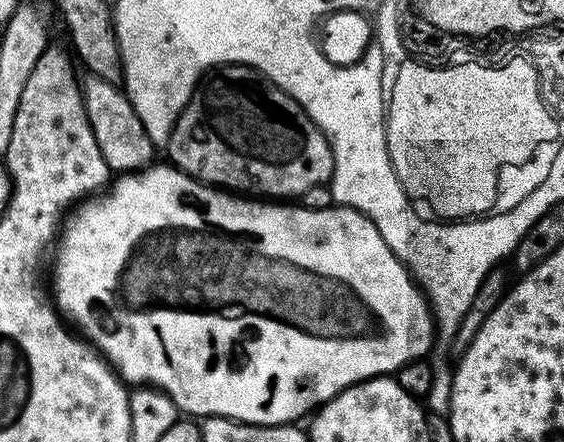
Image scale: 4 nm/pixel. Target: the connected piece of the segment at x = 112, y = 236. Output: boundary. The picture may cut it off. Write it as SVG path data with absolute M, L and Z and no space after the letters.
M149 164L135 172L121 173L116 178L118 179L117 182L115 179L107 192L81 201L78 208L73 209L62 223L62 229L58 234L58 245L55 247L55 250L57 249L56 263L52 266L53 295L51 294L51 297L54 299L54 305L57 311L91 345L100 351L104 361L120 375L125 383L151 384L156 389L163 390L164 393L170 396L170 400L174 400L176 407L188 416L198 416L194 414L200 414L199 416L230 418L233 422L249 422L251 426L283 426L285 424L295 423L297 420L300 420L296 418L302 417L304 413L307 415L309 412L315 411L321 404L329 402L338 392L342 392L354 384L364 382L367 378L395 375L396 371L401 370L407 362L415 362L423 359L427 355L424 353L432 346L432 334L434 338L434 319L428 305L428 299L425 298L424 291L416 285L412 275L408 273L407 266L396 259L394 252L390 252L386 240L382 240L378 228L374 228L374 224L367 216L359 214L357 210L351 210L349 206L341 206L339 204L333 204L333 206L325 210L306 210L300 204L277 204L272 200L257 200L252 196L241 196L239 193L229 192L227 189L217 188L208 185L206 182L200 182L198 179L191 178L190 175L177 170L171 164L165 164L165 166L156 165Z

